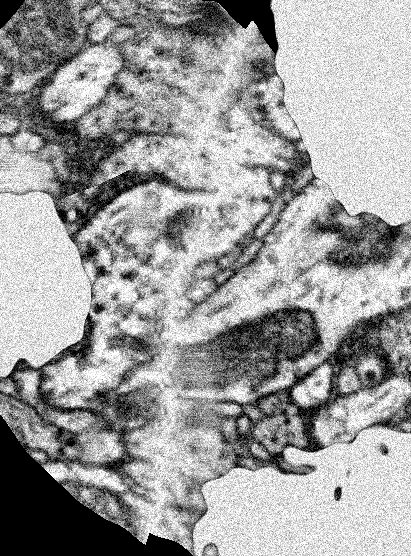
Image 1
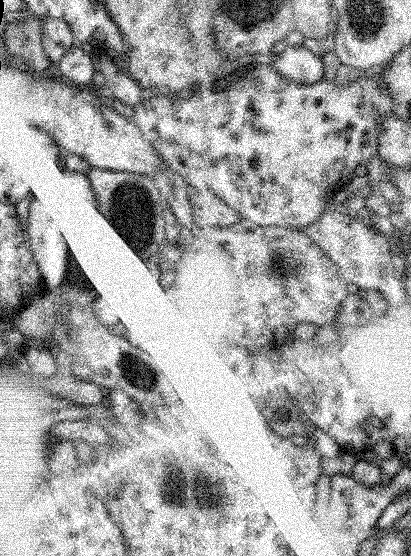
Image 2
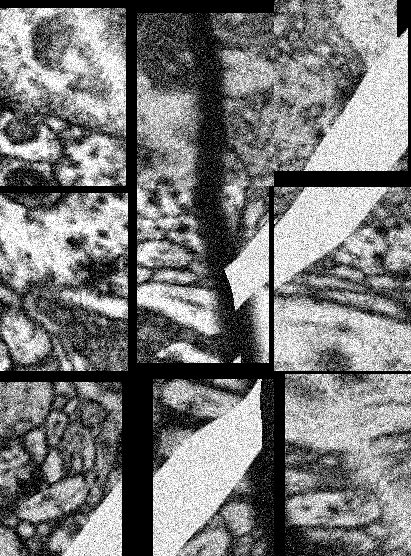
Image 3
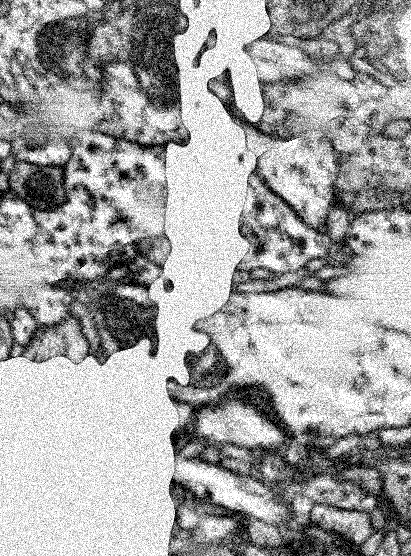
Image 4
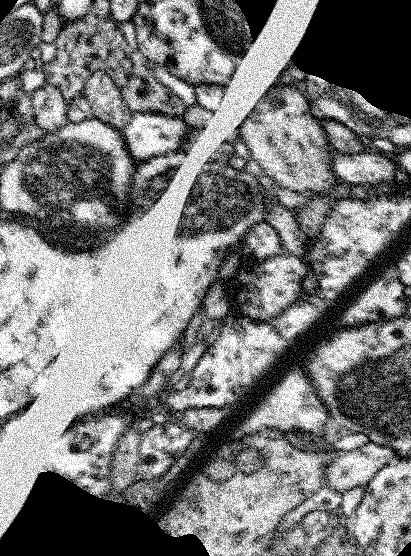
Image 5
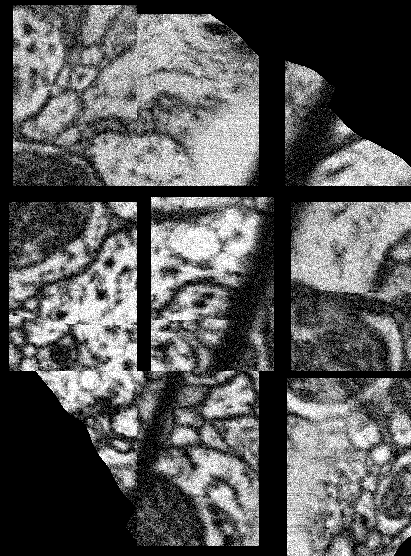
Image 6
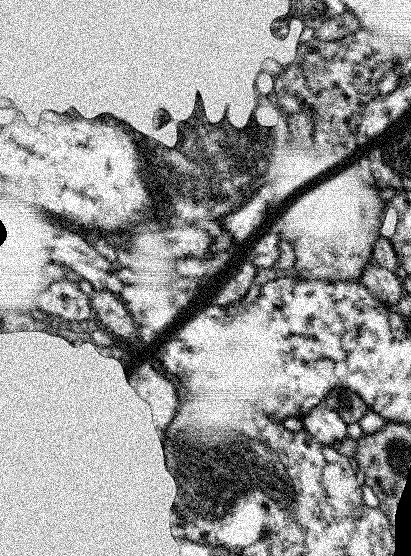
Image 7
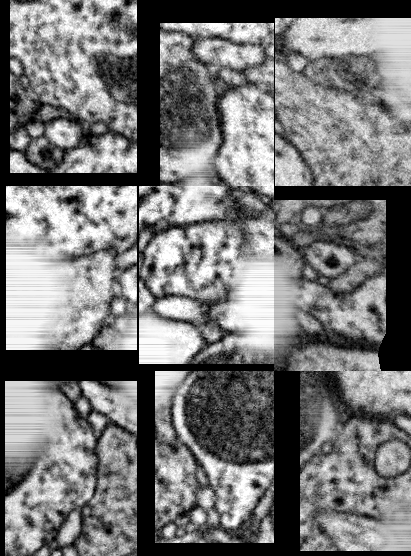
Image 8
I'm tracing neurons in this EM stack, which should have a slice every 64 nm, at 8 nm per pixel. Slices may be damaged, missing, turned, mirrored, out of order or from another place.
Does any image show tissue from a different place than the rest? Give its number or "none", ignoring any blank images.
2

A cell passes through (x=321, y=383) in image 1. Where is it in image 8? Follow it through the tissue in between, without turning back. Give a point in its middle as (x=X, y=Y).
(x=119, y=407)

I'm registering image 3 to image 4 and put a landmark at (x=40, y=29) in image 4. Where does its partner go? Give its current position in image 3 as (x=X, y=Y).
(x=36, y=28)

